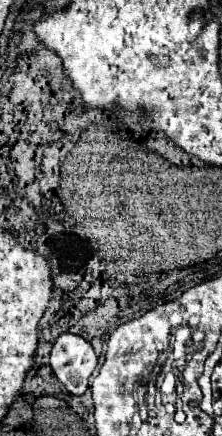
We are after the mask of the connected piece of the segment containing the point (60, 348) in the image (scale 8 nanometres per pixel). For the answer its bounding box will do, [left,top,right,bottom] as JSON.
[50,332,98,394]

